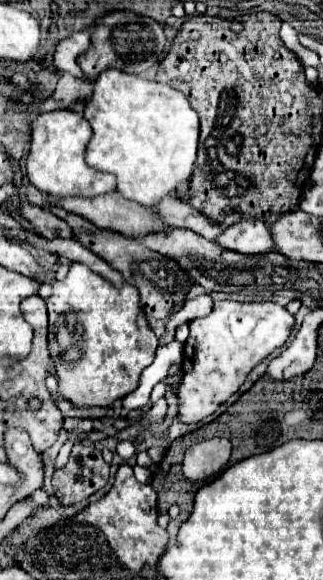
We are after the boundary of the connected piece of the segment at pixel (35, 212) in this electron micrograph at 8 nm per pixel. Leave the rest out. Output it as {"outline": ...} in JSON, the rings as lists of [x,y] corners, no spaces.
{"outline":[[[20,205],[20,209],[22,209],[22,217],[26,217],[42,237],[46,237],[46,239],[54,239],[54,237],[72,239],[68,223],[62,221],[60,217],[52,215],[48,209],[42,209],[36,205]]]}

